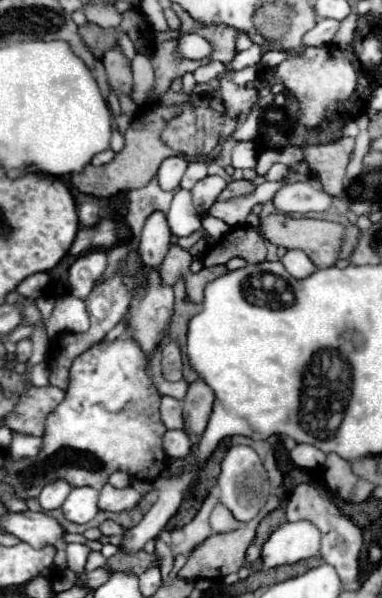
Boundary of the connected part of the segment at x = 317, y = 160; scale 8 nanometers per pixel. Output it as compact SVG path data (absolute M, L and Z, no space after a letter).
M339 138L337 142L317 144L317 146L303 146L305 162L315 174L323 190L331 196L339 196L341 182L345 178L345 168L349 162L349 154L353 152L355 138Z

